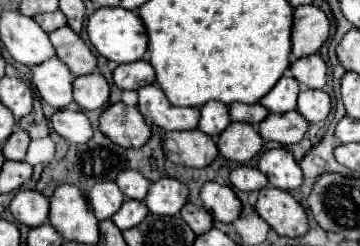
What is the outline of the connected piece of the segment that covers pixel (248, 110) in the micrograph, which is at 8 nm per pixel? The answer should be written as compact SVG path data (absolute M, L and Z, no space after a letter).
M233 102L229 106L231 122L249 122L251 126L257 126L261 122L261 118L265 118L267 114L269 112L261 104L241 104L241 102Z

